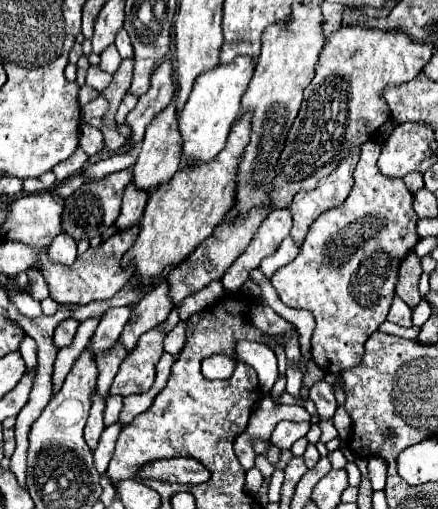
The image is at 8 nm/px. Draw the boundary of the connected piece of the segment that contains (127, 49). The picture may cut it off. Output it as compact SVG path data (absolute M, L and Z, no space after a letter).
M121 30L121 32L117 34L117 38L115 38L115 46L117 46L117 50L119 50L121 58L133 58L131 40L129 40L129 36L127 36L127 32L125 32L125 30Z

